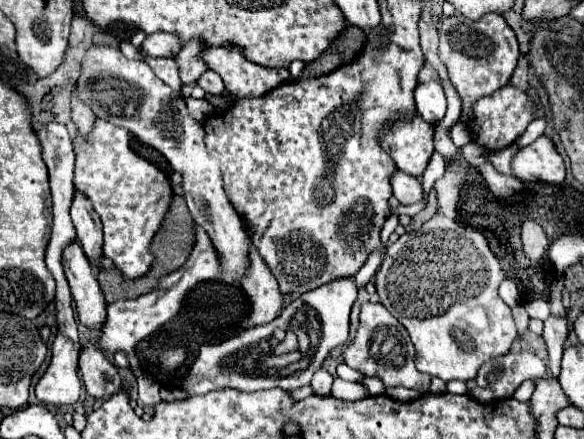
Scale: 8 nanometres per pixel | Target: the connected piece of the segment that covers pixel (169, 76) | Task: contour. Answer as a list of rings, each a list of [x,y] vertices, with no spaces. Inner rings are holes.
[[[145,54],[145,62],[151,66],[151,70],[153,70],[167,86],[171,86],[175,92],[179,90],[181,80],[179,80],[177,62],[175,62],[173,58],[151,58],[151,56]]]

